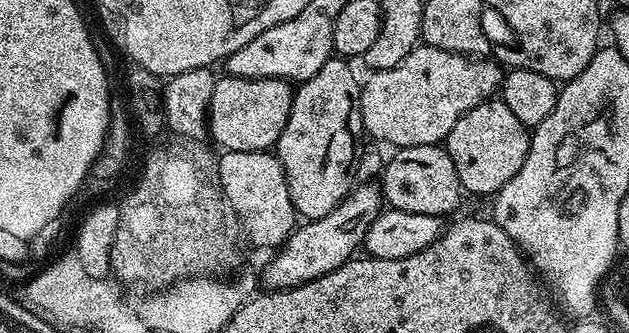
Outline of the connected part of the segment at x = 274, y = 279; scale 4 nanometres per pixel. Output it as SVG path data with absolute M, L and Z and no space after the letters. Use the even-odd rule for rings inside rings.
M361 183L353 187L350 194L334 207L333 213L300 224L291 232L284 246L278 248L269 265L264 267L261 273L264 288L287 290L299 287L347 263L358 252L357 247L360 248L366 238L364 225L370 224L376 218L382 203L382 192L376 184Z

